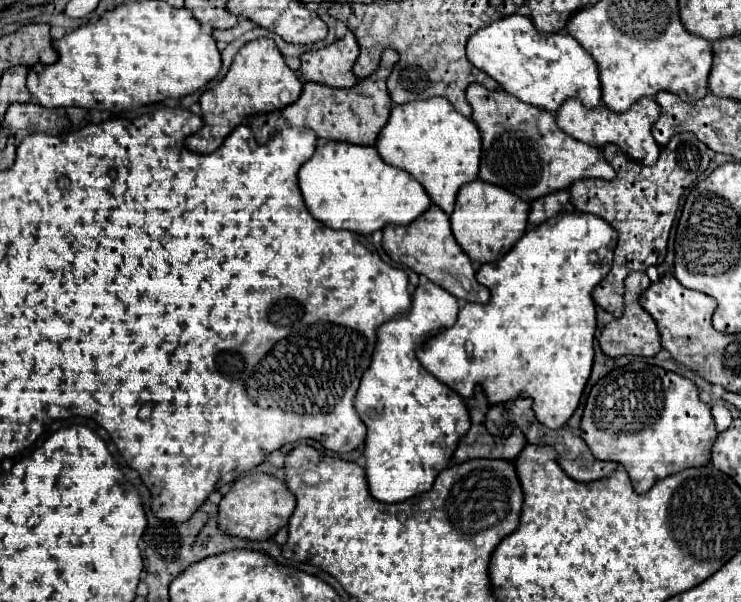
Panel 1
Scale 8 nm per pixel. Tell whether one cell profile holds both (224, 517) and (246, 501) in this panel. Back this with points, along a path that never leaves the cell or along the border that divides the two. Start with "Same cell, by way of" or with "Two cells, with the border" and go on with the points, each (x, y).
Same cell, by way of (239, 516)

